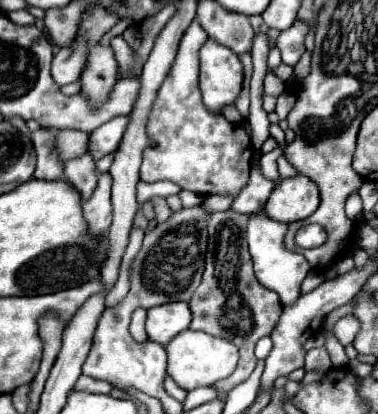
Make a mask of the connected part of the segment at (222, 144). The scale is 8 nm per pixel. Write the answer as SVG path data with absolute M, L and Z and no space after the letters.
M194 18L180 40L176 60L166 76L166 82L162 82L162 88L158 90L154 108L150 110L146 126L150 144L144 152L140 180L170 180L182 190L190 190L200 196L238 196L238 192L248 184L254 148L240 124L230 124L222 114L214 116L212 112L206 112L206 106L202 104L198 88L198 50L206 40L206 30L198 24L198 18Z

